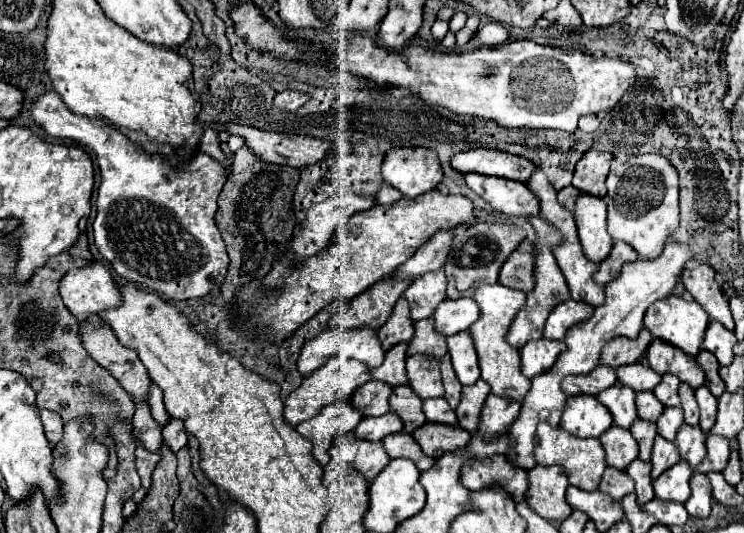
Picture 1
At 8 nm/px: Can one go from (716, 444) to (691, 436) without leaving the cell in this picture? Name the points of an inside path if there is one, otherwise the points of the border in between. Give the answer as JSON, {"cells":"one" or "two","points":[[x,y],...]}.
{"cells":"two","points":[[696,471],[698,465],[700,465],[700,463],[703,463],[703,460],[706,458],[707,455],[707,449],[705,444],[707,434]]}

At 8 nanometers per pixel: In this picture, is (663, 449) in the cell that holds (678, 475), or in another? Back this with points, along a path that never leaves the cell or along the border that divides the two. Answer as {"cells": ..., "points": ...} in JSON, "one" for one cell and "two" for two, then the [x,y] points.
{"cells":"two","points":[[653,480],[658,479],[664,471],[667,471],[681,460]]}

